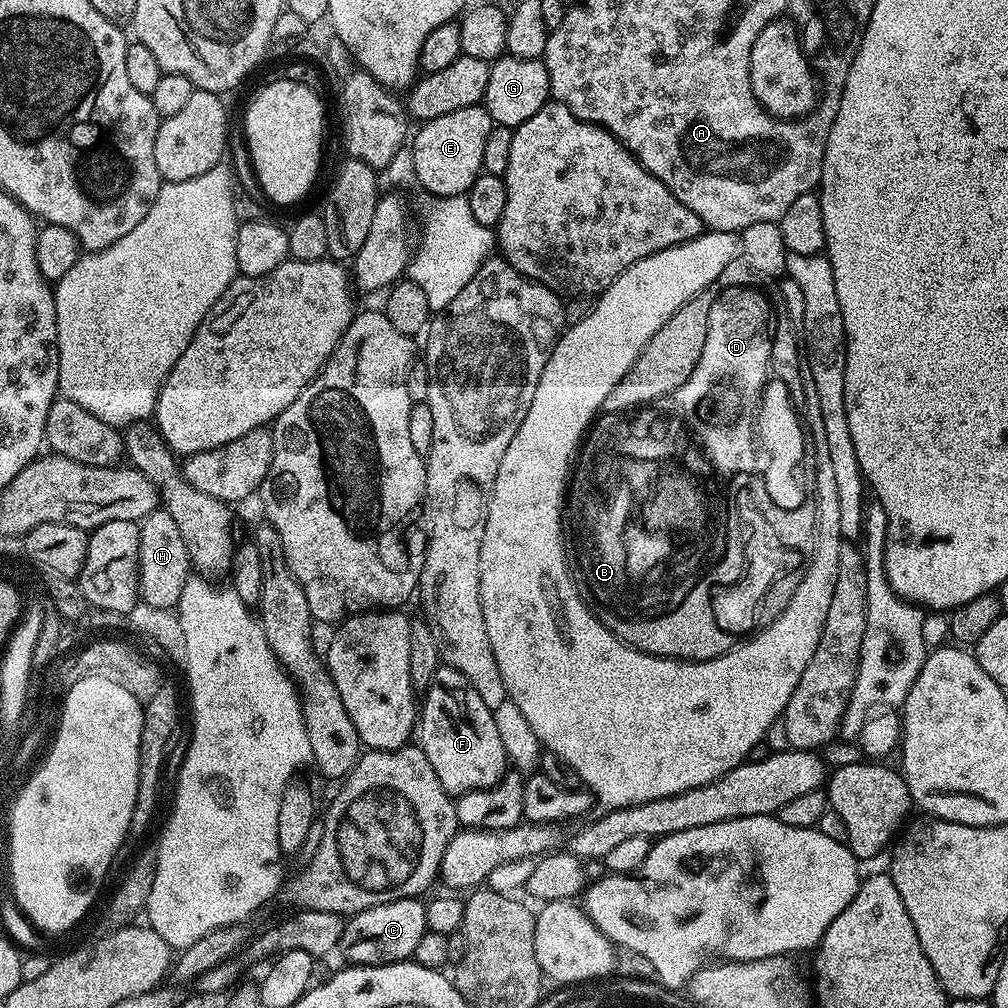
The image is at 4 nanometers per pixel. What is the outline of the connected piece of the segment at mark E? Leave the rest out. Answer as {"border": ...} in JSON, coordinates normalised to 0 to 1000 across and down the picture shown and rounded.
{"border":[[[476,103],[438,113],[438,117],[422,119],[407,139],[411,169],[409,175],[429,196],[459,194],[478,173],[478,148],[482,133],[490,126],[486,113]]]}

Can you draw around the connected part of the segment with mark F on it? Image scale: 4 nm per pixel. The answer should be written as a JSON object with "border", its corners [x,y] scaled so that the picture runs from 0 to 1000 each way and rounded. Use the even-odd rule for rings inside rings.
{"border":[[[443,661],[434,665],[420,688],[415,702],[415,740],[423,748],[427,760],[431,760],[435,776],[438,776],[449,791],[492,778],[506,758],[491,720],[489,703],[478,696],[462,669]]]}

